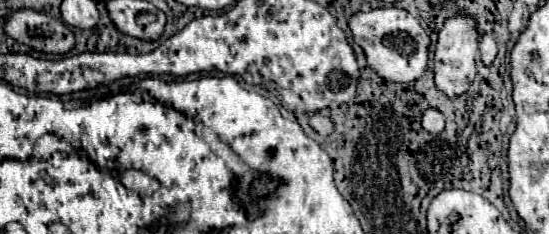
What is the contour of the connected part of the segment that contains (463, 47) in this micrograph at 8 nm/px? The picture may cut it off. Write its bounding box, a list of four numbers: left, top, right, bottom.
[433,17,479,99]

